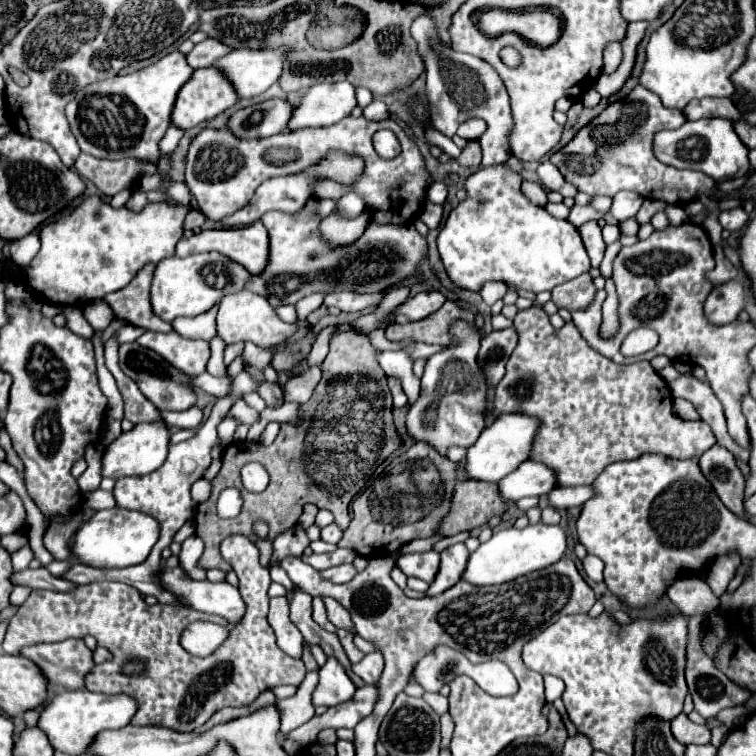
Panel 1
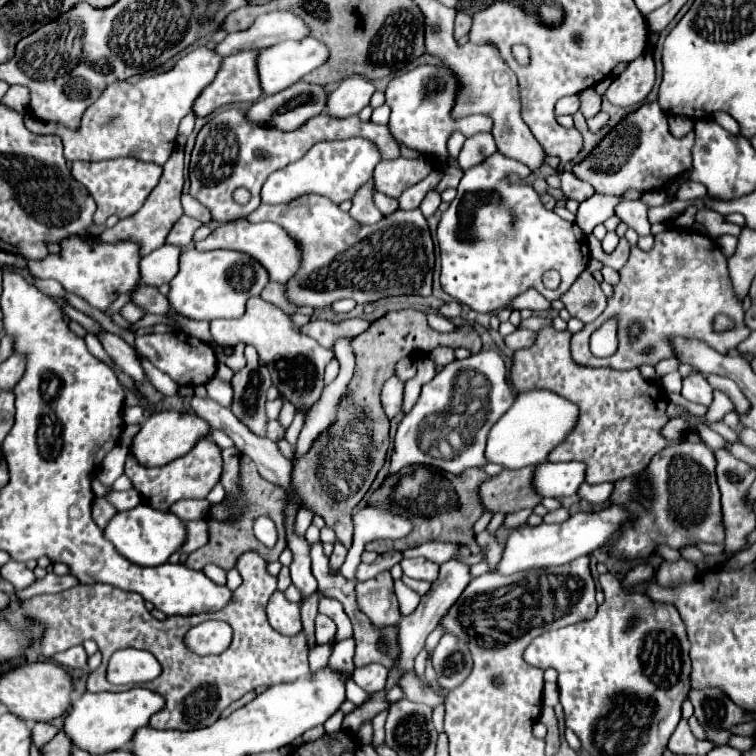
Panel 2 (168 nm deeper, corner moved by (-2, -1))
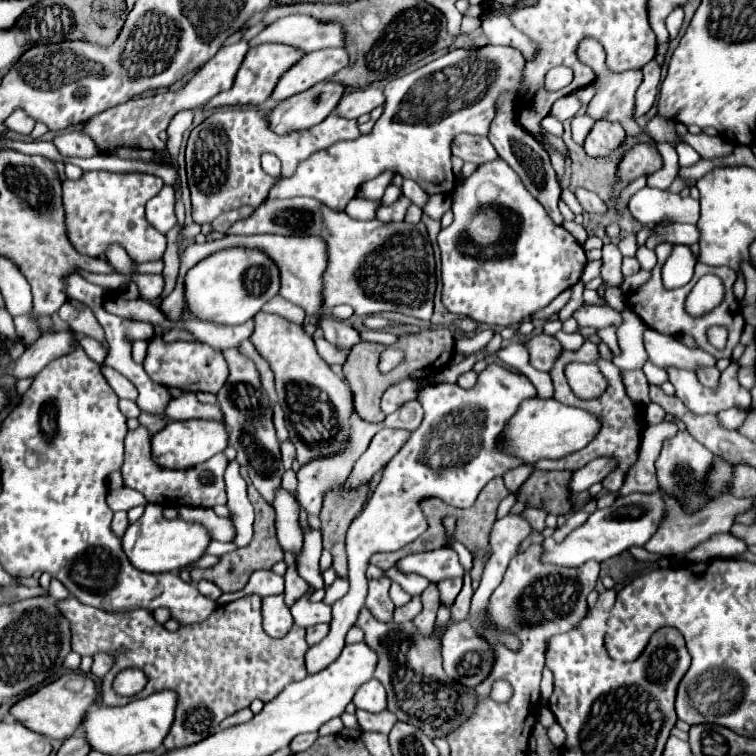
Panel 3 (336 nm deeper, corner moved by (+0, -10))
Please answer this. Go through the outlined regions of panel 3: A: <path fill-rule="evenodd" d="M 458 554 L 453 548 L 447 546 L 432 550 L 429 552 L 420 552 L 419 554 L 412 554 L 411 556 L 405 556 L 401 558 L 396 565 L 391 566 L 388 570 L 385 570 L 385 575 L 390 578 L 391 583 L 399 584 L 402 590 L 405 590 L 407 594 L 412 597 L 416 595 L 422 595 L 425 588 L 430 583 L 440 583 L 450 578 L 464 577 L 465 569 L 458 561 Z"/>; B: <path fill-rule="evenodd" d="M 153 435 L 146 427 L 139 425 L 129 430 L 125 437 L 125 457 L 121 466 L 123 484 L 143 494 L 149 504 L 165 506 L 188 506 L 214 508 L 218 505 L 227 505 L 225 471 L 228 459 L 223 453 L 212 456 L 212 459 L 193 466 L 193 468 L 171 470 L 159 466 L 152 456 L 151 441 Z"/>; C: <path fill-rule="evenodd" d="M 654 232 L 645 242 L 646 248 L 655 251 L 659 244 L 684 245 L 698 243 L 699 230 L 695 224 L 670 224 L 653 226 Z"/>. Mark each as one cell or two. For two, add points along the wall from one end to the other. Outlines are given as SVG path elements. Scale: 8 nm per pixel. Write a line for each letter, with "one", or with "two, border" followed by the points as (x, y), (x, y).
A: two, border (395, 566), (404, 572), (419, 573), (431, 582)
B: one
C: one

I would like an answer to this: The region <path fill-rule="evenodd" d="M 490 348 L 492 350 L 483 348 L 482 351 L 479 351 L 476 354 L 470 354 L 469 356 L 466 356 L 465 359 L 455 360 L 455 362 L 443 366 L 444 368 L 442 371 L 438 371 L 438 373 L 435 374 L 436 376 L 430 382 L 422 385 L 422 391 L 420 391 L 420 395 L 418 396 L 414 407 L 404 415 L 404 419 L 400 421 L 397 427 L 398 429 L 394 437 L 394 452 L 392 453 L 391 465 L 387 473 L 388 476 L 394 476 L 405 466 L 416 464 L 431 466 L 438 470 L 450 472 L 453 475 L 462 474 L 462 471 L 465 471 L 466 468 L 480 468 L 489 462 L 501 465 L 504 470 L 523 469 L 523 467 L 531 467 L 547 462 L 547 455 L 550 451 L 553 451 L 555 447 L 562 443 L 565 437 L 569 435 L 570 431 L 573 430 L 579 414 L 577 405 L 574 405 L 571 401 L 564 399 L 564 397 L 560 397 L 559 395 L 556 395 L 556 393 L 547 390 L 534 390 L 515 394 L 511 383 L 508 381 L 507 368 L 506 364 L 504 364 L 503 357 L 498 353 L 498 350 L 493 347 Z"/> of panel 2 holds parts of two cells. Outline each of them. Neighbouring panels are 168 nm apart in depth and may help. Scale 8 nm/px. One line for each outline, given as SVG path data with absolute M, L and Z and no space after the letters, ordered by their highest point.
M490 348L443 366L430 382L422 385L414 407L397 427L388 476L416 464L458 475L466 468L489 463L484 455L487 435L517 397L508 381L503 357Z
M534 390L517 394L512 406L498 419L487 435L484 451L485 459L490 463L501 465L504 470L518 470L547 462L547 455L550 451L553 451L555 447L562 443L573 430L574 424L578 420L578 414L577 405L551 391Z

